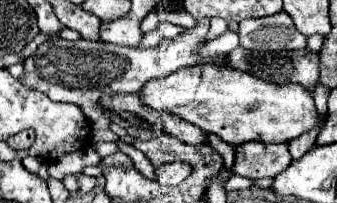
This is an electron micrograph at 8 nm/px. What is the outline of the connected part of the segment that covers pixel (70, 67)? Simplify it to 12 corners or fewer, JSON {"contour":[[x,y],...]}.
{"contour":[[209,18],[155,48],[47,40],[25,60],[25,88],[77,104],[109,128],[97,100],[203,62]]}

